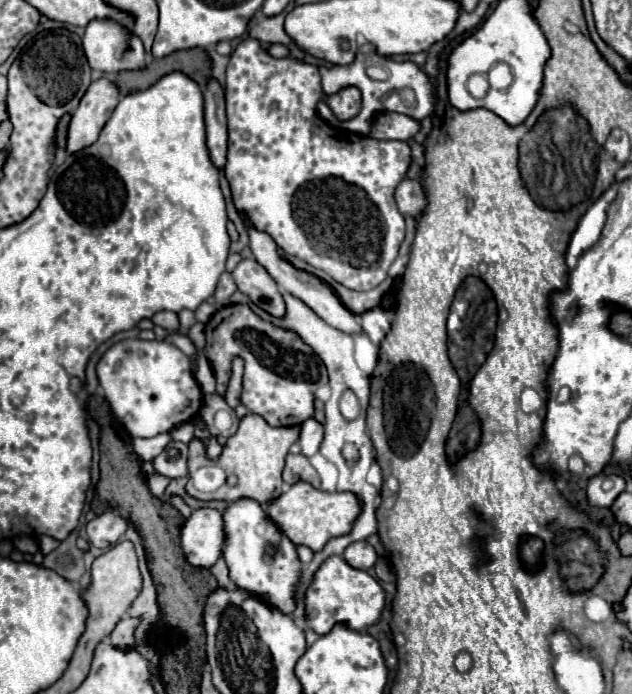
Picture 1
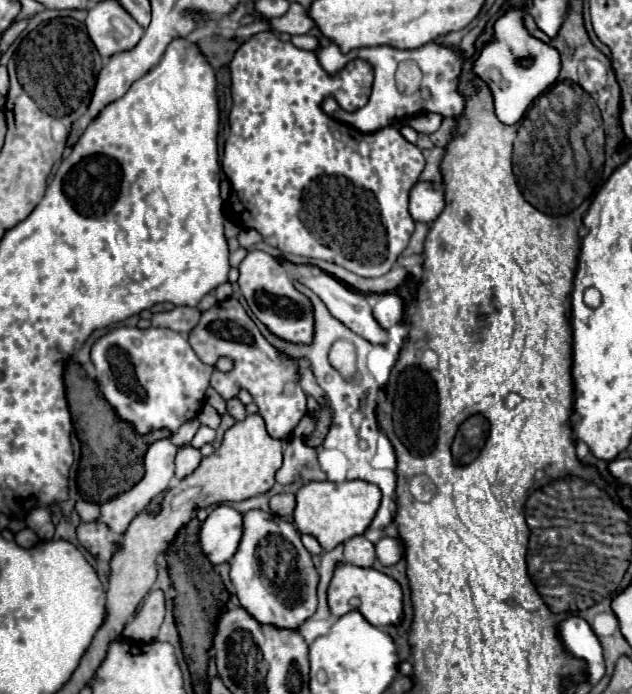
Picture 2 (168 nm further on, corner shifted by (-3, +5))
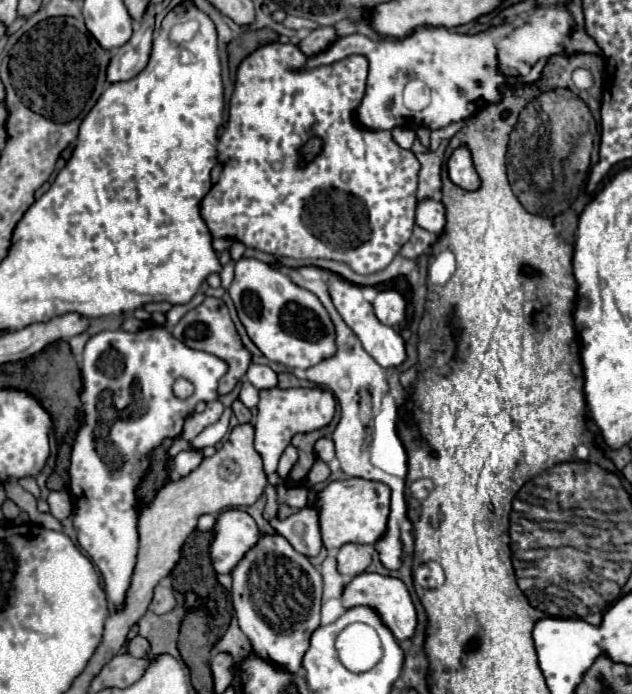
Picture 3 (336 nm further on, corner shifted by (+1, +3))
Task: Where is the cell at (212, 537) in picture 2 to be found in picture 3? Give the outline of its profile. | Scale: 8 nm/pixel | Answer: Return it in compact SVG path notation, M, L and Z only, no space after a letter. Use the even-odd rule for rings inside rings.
M237 508L223 510L217 516L209 550L215 572L231 572L233 566L245 556L245 552L257 544L259 534L261 532L255 520L247 512Z

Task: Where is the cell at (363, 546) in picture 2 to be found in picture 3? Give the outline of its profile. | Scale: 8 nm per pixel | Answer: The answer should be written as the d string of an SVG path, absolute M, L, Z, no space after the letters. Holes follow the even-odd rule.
M345 544L337 552L337 570L347 576L357 576L371 564L371 554L363 544Z

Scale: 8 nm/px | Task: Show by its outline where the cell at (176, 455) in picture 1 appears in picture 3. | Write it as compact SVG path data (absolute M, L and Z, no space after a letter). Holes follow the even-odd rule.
M183 450L175 456L175 472L179 476L187 476L201 464L201 460L203 460L201 450Z

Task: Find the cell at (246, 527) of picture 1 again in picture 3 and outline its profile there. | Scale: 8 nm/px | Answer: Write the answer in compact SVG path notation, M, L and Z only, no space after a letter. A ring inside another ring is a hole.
M261 534L259 542L233 568L231 576L233 608L253 650L289 672L301 670L309 638L319 628L323 582L317 568L281 534Z

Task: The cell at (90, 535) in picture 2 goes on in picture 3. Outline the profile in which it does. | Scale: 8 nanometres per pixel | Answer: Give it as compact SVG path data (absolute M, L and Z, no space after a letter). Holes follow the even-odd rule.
M146 326L140 329L138 332L131 333L125 332L125 330L105 330L105 332L99 332L95 336L89 338L89 342L85 344L85 352L83 352L83 366L81 366L81 374L83 374L83 382L85 382L85 390L81 392L81 402L83 402L83 414L85 414L85 422L81 424L81 430L77 432L77 438L75 438L75 444L73 444L73 452L71 452L71 468L69 468L69 474L71 474L71 488L69 492L73 494L73 500L75 500L75 512L71 514L71 522L73 522L73 528L77 532L77 542L79 546L87 552L89 560L95 564L95 568L101 572L101 578L103 578L103 587L107 596L107 602L109 610L120 610L121 602L125 600L125 590L129 588L129 578L131 578L131 572L133 572L133 566L135 566L135 556L137 556L137 500L135 500L135 488L143 476L143 472L147 470L147 466L127 466L127 462L143 462L147 458L147 454L161 444L163 438L177 438L181 434L181 428L183 428L183 422L189 414L193 414L197 402L211 402L211 400L217 400L217 384L219 380L225 376L227 372L227 364L213 356L213 354L207 354L207 352L199 352L199 350L193 350L189 346L185 346L181 340L177 340L165 326ZM177 378L185 378L189 380L193 386L195 386L195 394L187 400L179 400L173 396L173 382Z

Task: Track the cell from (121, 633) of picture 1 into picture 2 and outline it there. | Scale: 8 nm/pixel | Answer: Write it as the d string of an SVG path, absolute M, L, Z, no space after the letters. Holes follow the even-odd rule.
M153 588L139 612L135 614L135 618L131 622L127 622L125 630L123 630L123 636L127 640L139 640L139 642L151 642L155 640L157 636L157 630L163 622L163 616L165 616L165 598L163 598L163 592L159 588Z

